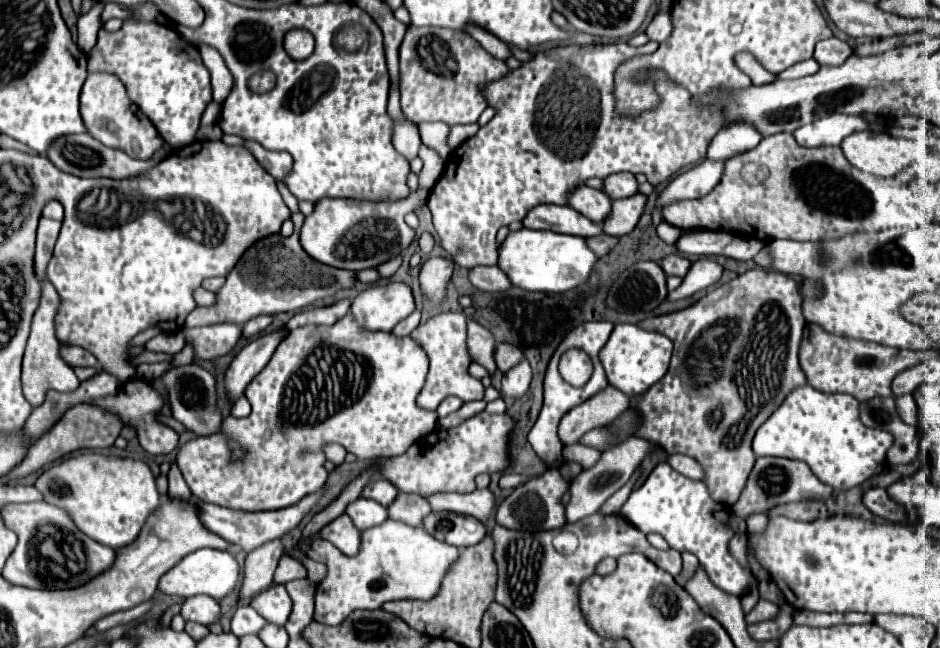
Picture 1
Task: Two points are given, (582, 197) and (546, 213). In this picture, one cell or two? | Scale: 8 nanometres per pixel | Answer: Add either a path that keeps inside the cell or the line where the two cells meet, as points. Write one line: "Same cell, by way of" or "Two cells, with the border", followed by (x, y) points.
Two cells, with the border (567, 205), (571, 206), (571, 208), (574, 208), (577, 212), (583, 214), (583, 216), (589, 218), (589, 220), (595, 221), (595, 224), (601, 225)

